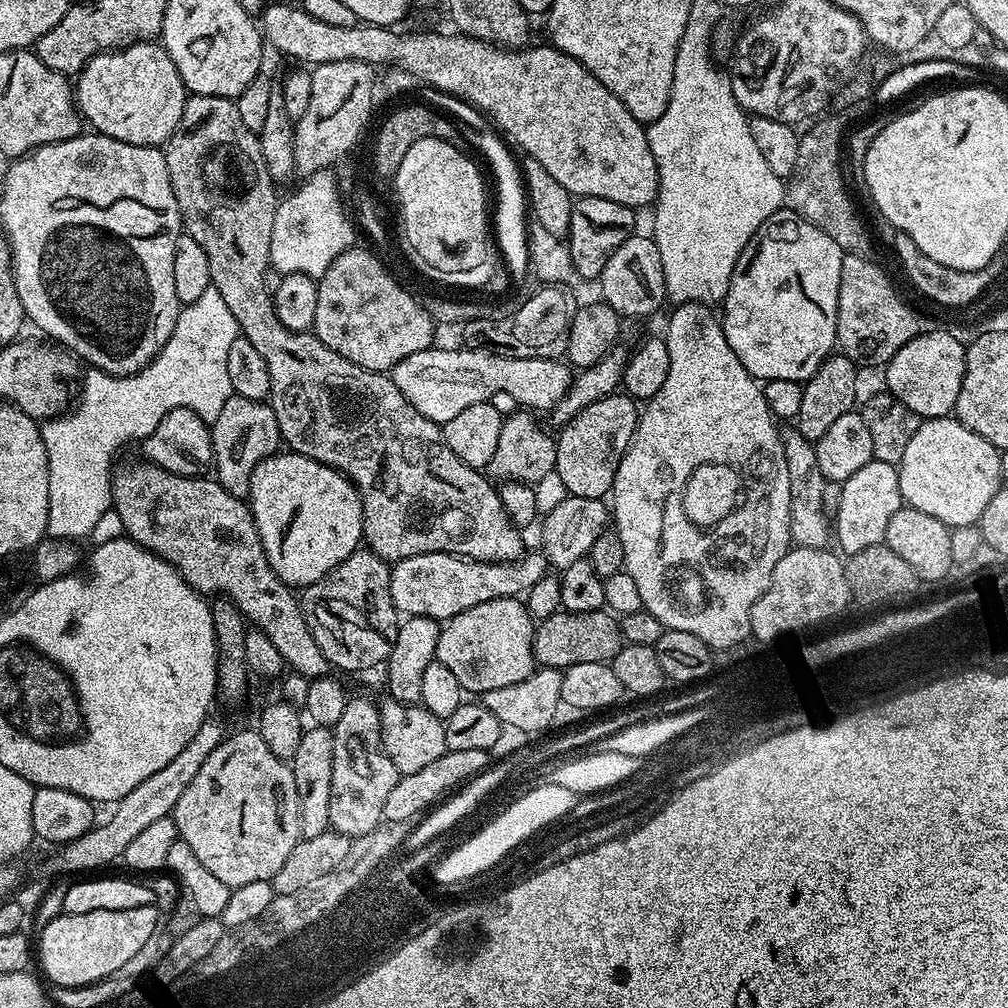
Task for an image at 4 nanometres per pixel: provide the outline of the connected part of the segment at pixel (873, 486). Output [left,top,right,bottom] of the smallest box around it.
[834,460,904,556]

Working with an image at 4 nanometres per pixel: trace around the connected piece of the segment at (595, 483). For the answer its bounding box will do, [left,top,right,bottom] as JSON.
[554,394,638,500]

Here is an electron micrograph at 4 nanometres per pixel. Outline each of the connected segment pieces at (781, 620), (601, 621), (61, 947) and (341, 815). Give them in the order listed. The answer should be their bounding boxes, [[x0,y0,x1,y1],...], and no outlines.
[[750,548,851,641],[532,610,622,670],[38,903,162,987],[330,738,401,835]]

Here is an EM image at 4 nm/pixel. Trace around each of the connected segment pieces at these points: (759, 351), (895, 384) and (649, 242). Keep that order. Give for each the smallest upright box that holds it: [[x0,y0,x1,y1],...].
[[722,206,845,381],[883,331,965,418],[598,234,666,318]]

